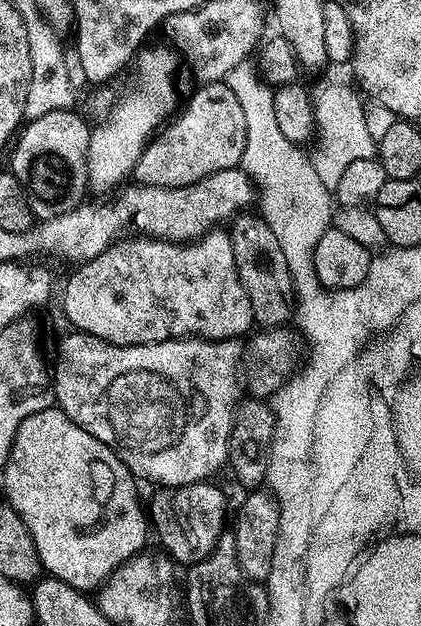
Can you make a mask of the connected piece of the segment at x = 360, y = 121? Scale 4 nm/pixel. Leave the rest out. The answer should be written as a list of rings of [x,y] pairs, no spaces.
[[[325,85],[318,93],[312,94],[319,141],[323,147],[316,153],[314,151],[311,160],[316,175],[323,182],[323,190],[329,193],[335,191],[349,163],[376,156],[376,142],[368,132],[362,94],[350,85]]]

